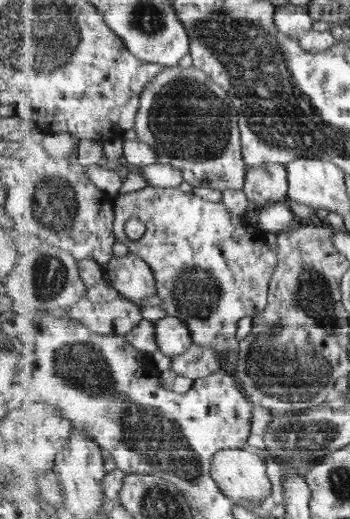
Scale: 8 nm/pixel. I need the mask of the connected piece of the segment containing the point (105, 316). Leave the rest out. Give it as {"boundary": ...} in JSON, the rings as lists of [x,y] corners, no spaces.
{"boundary":[[[87,296],[68,307],[63,314],[67,318],[78,319],[95,332],[126,336],[144,319],[140,308],[136,302],[121,296],[104,303],[92,303]]]}

